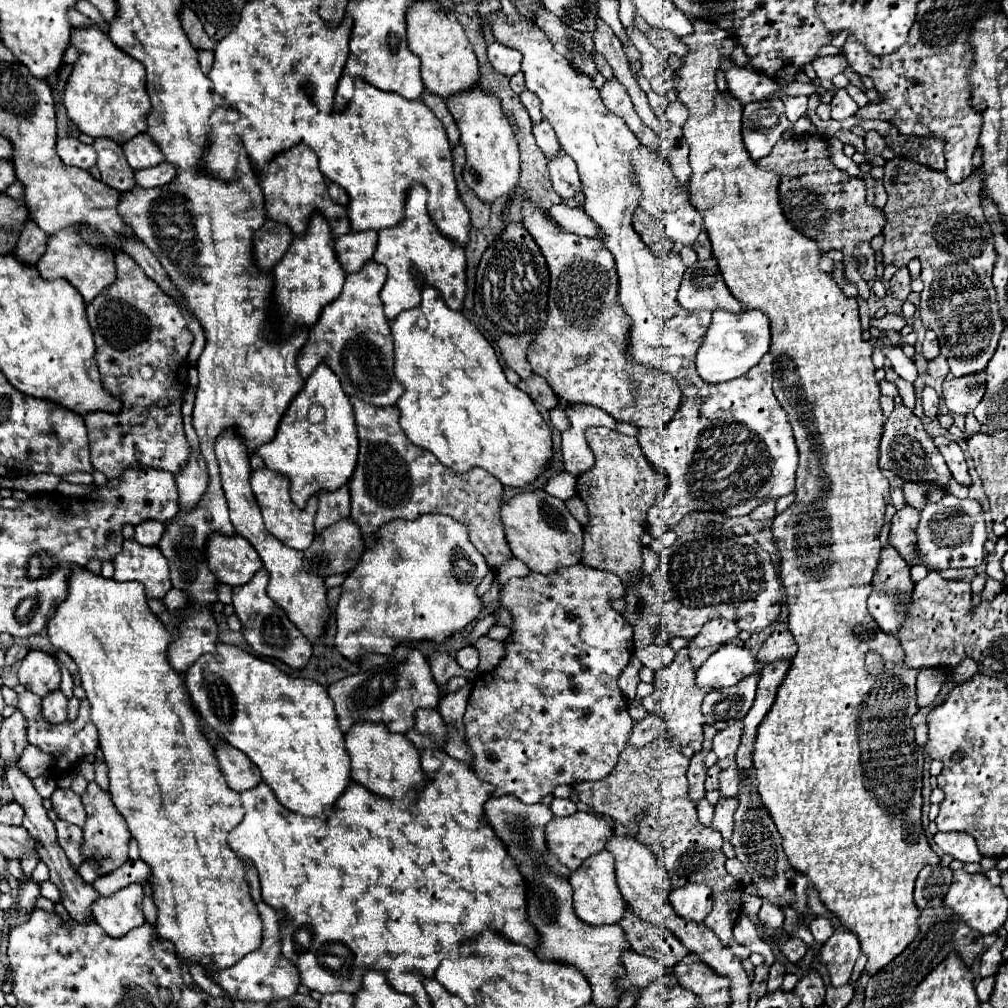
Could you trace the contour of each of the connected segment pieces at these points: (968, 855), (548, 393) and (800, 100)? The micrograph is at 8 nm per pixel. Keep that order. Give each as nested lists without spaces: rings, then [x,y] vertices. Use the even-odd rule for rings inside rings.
[[[937,833],[933,839],[943,849],[943,853],[951,855],[953,859],[959,859],[963,863],[973,863],[981,859],[975,839],[965,833]]]
[[[533,375],[533,377],[525,379],[525,381],[521,381],[517,387],[521,391],[525,391],[535,403],[543,405],[545,409],[553,409],[557,405],[557,395],[551,391],[549,383],[539,375]]]
[[[801,95],[801,97],[783,97],[785,105],[787,105],[787,119],[791,123],[795,123],[801,115],[805,115],[807,111],[807,97]]]

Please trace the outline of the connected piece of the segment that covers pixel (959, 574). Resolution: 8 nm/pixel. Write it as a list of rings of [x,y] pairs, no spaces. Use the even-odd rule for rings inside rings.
[[[961,569],[961,571],[941,571],[941,575],[945,579],[965,579],[965,581],[973,581],[977,577],[975,569]]]

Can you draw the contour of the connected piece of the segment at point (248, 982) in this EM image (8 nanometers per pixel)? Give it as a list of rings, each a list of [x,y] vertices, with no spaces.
[[[263,901],[257,905],[257,909],[259,909],[259,917],[263,921],[263,939],[261,939],[259,949],[245,955],[243,959],[239,959],[235,965],[231,965],[227,969],[213,971],[209,977],[223,989],[225,995],[239,999],[239,1001],[271,1003],[271,1001],[289,999],[297,993],[297,987],[301,985],[301,977],[299,977],[299,969],[281,953],[283,915]]]

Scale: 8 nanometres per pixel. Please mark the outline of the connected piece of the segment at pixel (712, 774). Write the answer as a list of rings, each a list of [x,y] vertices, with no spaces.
[[[713,765],[707,769],[707,779],[705,779],[705,789],[707,791],[713,791],[713,789],[719,789],[719,765]]]

